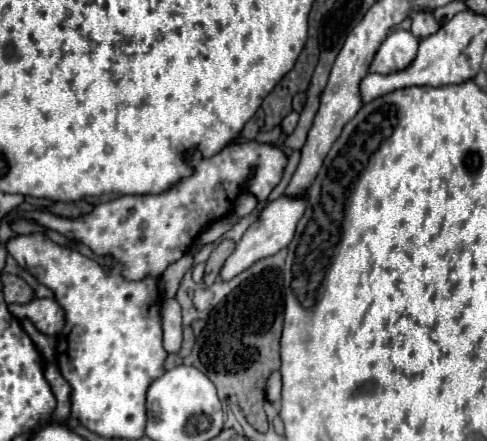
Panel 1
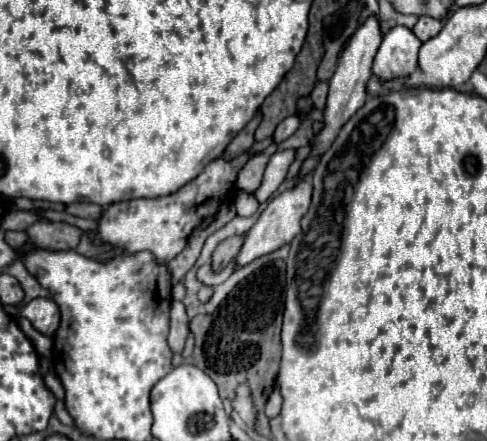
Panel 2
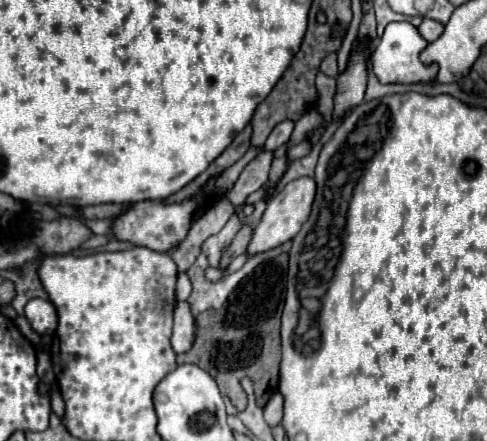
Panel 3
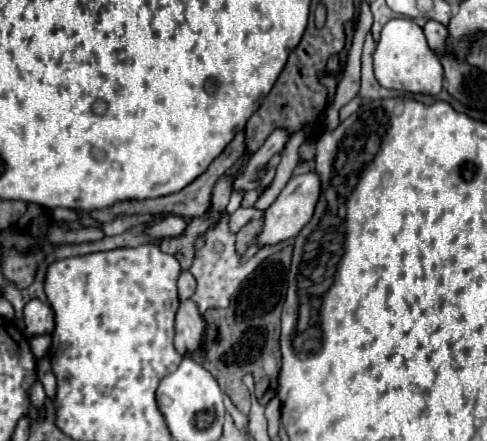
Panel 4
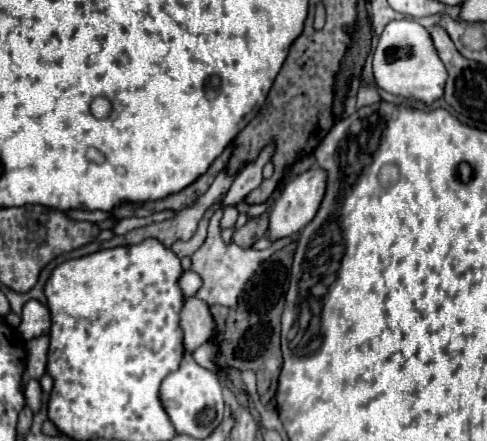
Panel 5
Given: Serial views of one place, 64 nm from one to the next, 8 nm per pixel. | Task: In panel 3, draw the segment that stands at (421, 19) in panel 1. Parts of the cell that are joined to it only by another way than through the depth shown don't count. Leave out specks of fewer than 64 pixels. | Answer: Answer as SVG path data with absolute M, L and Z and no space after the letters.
M424 18L424 22L420 24L420 34L428 40L428 42L434 42L434 40L438 40L440 36L442 36L442 32L444 32L444 24L440 24L440 22L436 22L436 20L430 20L430 18Z

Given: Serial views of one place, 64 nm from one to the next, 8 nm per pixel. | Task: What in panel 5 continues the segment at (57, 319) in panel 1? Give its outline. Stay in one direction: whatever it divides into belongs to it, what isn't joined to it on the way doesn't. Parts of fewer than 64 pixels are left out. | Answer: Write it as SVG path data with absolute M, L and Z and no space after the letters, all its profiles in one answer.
M28 300L22 308L22 320L18 326L24 340L32 340L36 336L50 332L50 312L38 300Z

